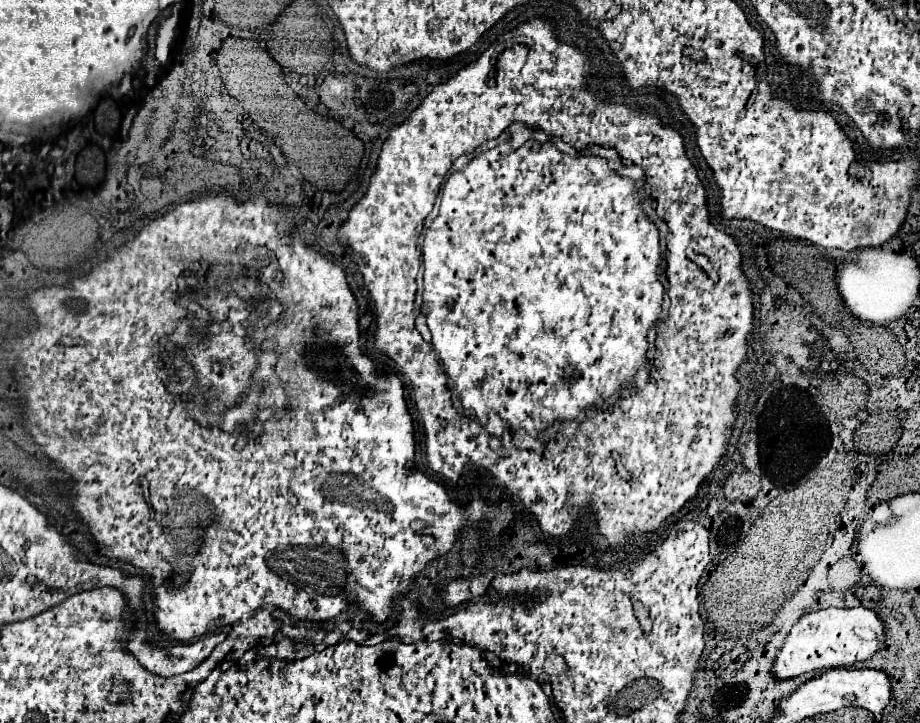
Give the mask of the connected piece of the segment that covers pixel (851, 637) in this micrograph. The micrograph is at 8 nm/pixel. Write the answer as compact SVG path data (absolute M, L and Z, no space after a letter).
M852 607L852 609L820 609L804 615L788 633L786 643L776 655L772 673L778 679L798 677L802 673L828 671L836 667L846 667L872 659L874 653L884 647L886 623L870 607Z

